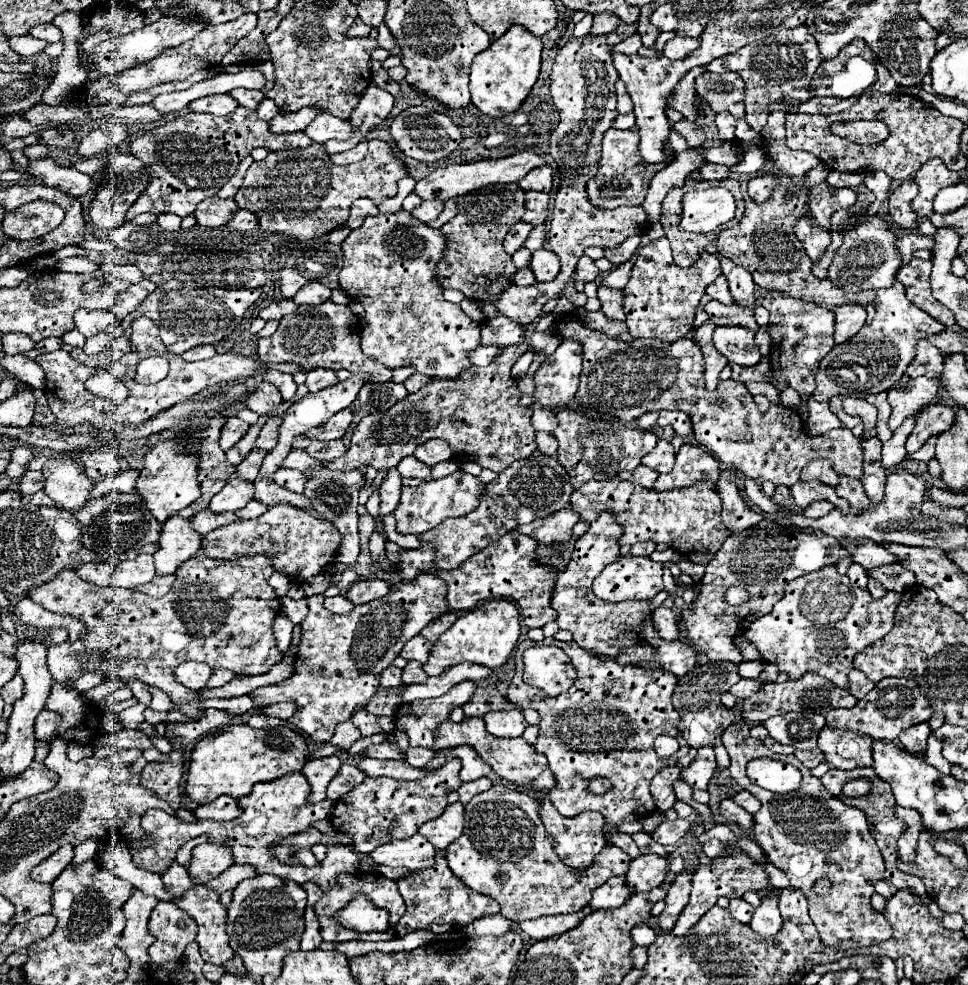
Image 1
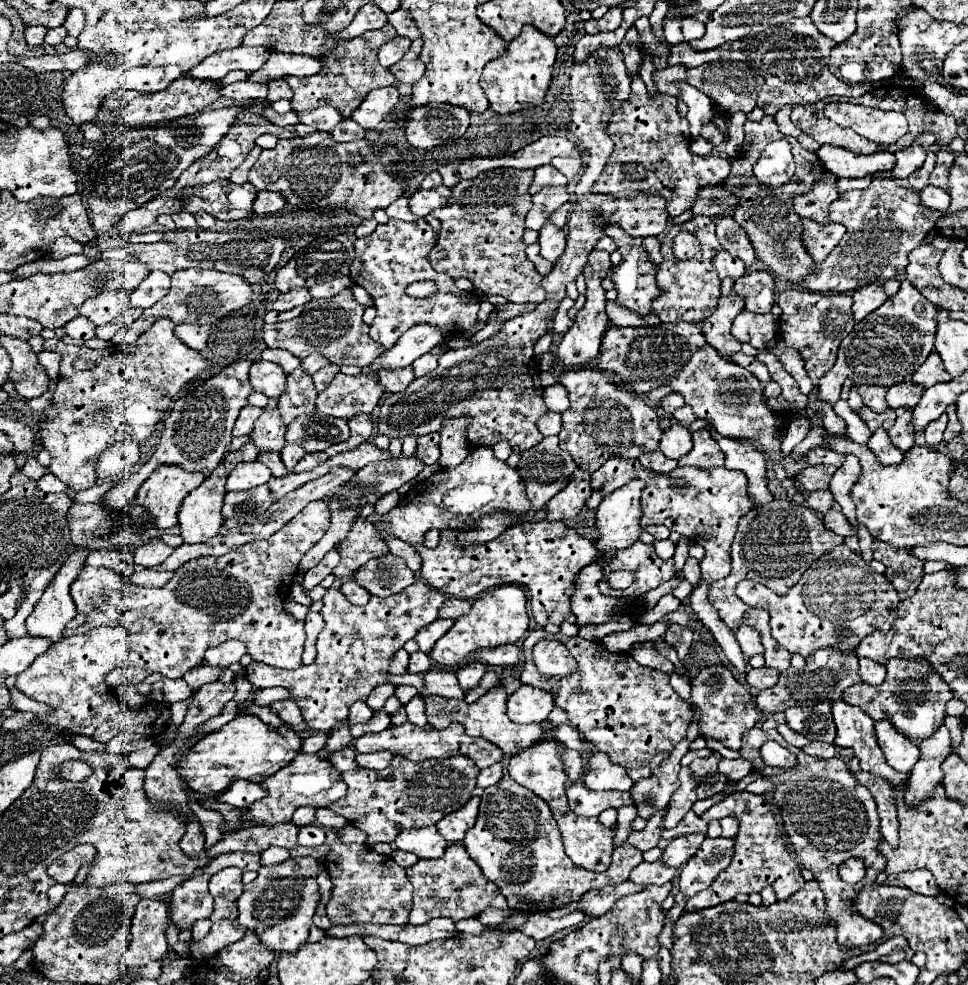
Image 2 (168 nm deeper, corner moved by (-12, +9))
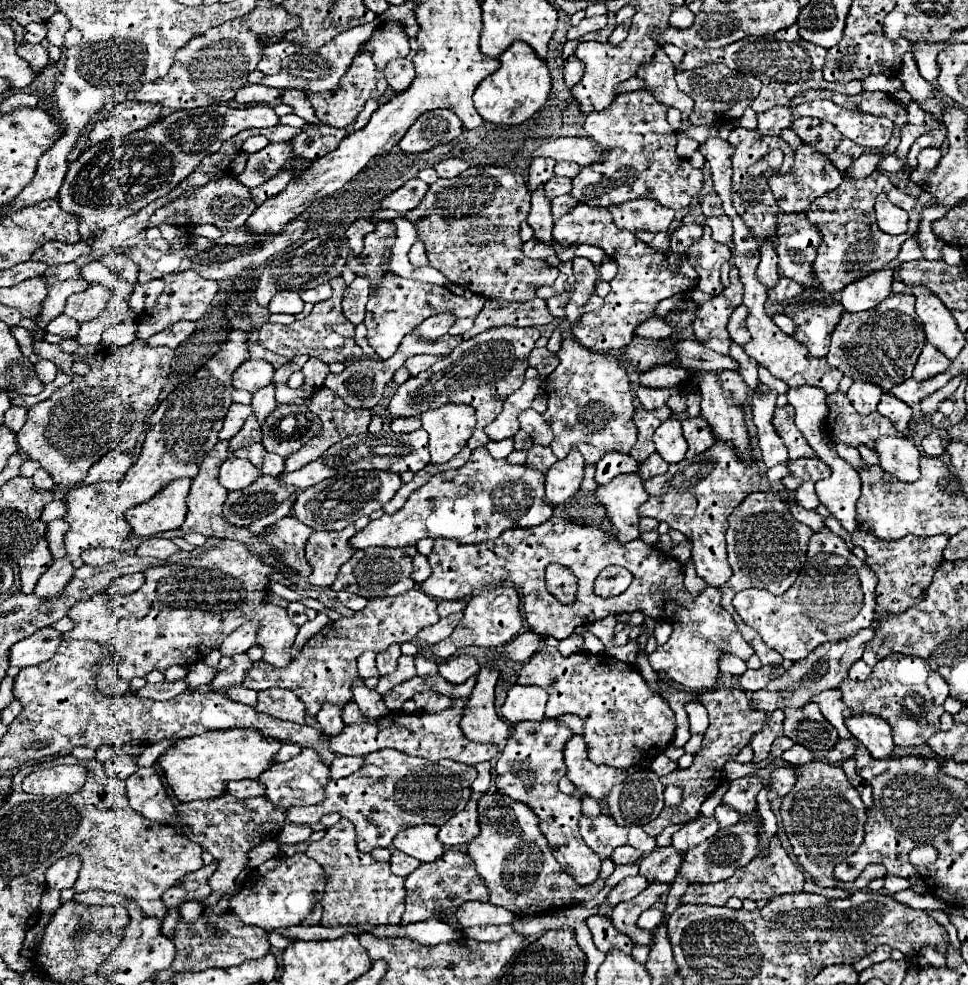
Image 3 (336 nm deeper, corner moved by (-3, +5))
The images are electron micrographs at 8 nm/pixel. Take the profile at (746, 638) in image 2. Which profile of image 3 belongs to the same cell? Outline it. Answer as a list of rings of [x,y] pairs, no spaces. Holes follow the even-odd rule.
[[[578,491],[578,495],[570,499],[570,503],[564,503],[564,507],[556,509],[556,515],[560,517],[552,517],[532,529],[508,529],[498,539],[488,543],[464,545],[448,539],[436,539],[434,549],[428,555],[432,575],[420,583],[422,591],[438,601],[450,601],[464,599],[486,587],[516,587],[522,593],[524,615],[530,629],[538,635],[552,635],[556,639],[566,639],[576,627],[594,623],[608,613],[632,613],[640,609],[644,611],[644,615],[656,617],[658,621],[674,619],[678,621],[678,625],[674,625],[670,639],[652,655],[648,655],[652,669],[664,673],[668,679],[686,689],[712,689],[720,673],[720,653],[732,653],[742,661],[746,661],[754,653],[740,635],[732,615],[720,605],[720,591],[714,587],[706,587],[704,593],[694,599],[684,591],[684,567],[676,559],[660,553],[656,547],[646,545],[640,539],[628,545],[616,543],[616,537],[612,537],[612,533],[604,533],[608,527],[608,519],[602,505],[596,501],[596,497],[592,497],[592,493]],[[552,563],[568,567],[578,579],[578,591],[574,595],[576,599],[570,605],[556,601],[556,597],[546,591],[544,575],[546,567]],[[608,565],[626,567],[634,575],[634,579],[628,591],[610,599],[602,599],[594,595],[592,583]]]

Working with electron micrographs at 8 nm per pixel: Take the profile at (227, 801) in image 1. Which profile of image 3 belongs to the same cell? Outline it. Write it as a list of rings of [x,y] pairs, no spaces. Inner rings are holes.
[[[244,779],[244,781],[230,781],[228,783],[228,795],[232,795],[236,801],[244,801],[244,799],[254,799],[264,795],[264,785],[260,785],[258,781],[252,779]]]

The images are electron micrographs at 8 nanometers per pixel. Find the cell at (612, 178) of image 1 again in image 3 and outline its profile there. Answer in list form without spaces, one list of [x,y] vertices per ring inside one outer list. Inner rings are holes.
[[[638,89],[638,91],[616,95],[616,99],[612,101],[610,107],[606,107],[600,113],[588,115],[586,123],[584,123],[584,131],[596,145],[604,147],[606,155],[602,161],[584,165],[580,169],[580,173],[572,179],[570,195],[576,201],[580,201],[580,203],[584,201],[594,207],[610,207],[610,205],[620,205],[620,203],[626,203],[632,199],[648,197],[648,199],[658,201],[662,207],[668,207],[674,211],[686,209],[692,203],[692,199],[702,191],[704,173],[700,169],[692,167],[688,159],[680,159],[676,155],[676,151],[674,151],[676,149],[676,131],[668,125],[666,111],[668,111],[668,107],[664,103],[658,103],[652,93],[648,93],[646,89]]]

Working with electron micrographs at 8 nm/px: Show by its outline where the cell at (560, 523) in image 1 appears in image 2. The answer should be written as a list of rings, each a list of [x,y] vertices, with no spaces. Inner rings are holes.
[[[577,467],[573,471],[571,481],[547,503],[547,519],[553,521],[553,519],[575,517],[583,509],[585,499],[593,491],[589,481],[591,481],[591,473]]]

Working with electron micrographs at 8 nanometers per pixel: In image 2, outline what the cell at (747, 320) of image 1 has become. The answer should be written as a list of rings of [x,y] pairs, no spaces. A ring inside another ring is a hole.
[[[755,271],[737,279],[733,291],[745,295],[745,309],[753,313],[771,313],[775,305],[775,277],[771,271]]]

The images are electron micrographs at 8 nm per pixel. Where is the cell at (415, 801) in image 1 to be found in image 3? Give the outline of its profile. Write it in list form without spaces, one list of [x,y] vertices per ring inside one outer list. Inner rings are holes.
[[[380,749],[372,755],[364,757],[366,765],[362,771],[348,775],[344,779],[330,781],[326,785],[326,797],[322,803],[312,807],[290,807],[286,811],[286,821],[296,825],[312,825],[318,823],[322,815],[326,813],[338,813],[344,819],[350,819],[350,823],[356,827],[356,841],[358,849],[362,853],[370,853],[374,847],[390,847],[394,835],[402,829],[416,827],[416,825],[444,825],[450,817],[454,817],[458,811],[462,811],[470,799],[470,785],[476,779],[476,769],[468,767],[464,763],[456,763],[450,759],[440,761],[428,761],[420,757],[408,757],[400,751],[392,749]]]

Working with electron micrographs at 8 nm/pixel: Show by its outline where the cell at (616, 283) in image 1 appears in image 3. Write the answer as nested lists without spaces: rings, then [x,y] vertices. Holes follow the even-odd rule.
[[[640,233],[636,237],[644,243],[648,243],[656,251],[666,251],[670,247],[668,245],[668,233]]]

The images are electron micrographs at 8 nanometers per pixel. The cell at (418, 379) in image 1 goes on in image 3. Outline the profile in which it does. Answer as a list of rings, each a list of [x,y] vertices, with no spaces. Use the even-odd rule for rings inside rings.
[[[416,355],[416,357],[410,357],[404,367],[410,371],[410,375],[418,375],[418,373],[430,369],[436,361],[438,361],[438,357],[434,357],[434,355]]]

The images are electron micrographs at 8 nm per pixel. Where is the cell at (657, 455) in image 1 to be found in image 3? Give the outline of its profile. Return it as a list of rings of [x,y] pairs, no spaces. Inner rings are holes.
[[[678,419],[664,421],[654,433],[654,445],[656,445],[656,453],[666,463],[682,461],[686,453],[686,439],[682,435],[680,421]]]

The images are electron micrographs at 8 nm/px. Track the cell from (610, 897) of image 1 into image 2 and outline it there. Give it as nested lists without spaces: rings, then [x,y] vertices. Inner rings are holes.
[[[657,859],[655,863],[639,863],[633,871],[631,871],[631,881],[633,883],[645,883],[645,885],[663,885],[667,881],[671,881],[675,877],[675,869],[665,867],[661,859]]]

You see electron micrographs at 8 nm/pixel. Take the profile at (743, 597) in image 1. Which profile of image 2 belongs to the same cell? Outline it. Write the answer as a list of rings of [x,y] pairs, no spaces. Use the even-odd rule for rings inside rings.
[[[837,545],[817,559],[785,595],[777,595],[755,581],[741,581],[737,585],[737,597],[751,607],[769,611],[769,627],[775,641],[789,653],[803,657],[831,645],[851,651],[865,635],[889,631],[897,617],[895,609],[899,601],[885,575],[875,573],[863,557],[853,553],[847,545]]]

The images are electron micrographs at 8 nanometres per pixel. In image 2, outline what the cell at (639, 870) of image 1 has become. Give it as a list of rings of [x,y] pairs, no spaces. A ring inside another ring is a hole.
[[[689,833],[689,835],[673,839],[669,843],[669,847],[663,851],[661,861],[669,867],[681,867],[689,857],[693,857],[697,853],[697,849],[701,847],[705,837],[707,837],[707,833]]]

